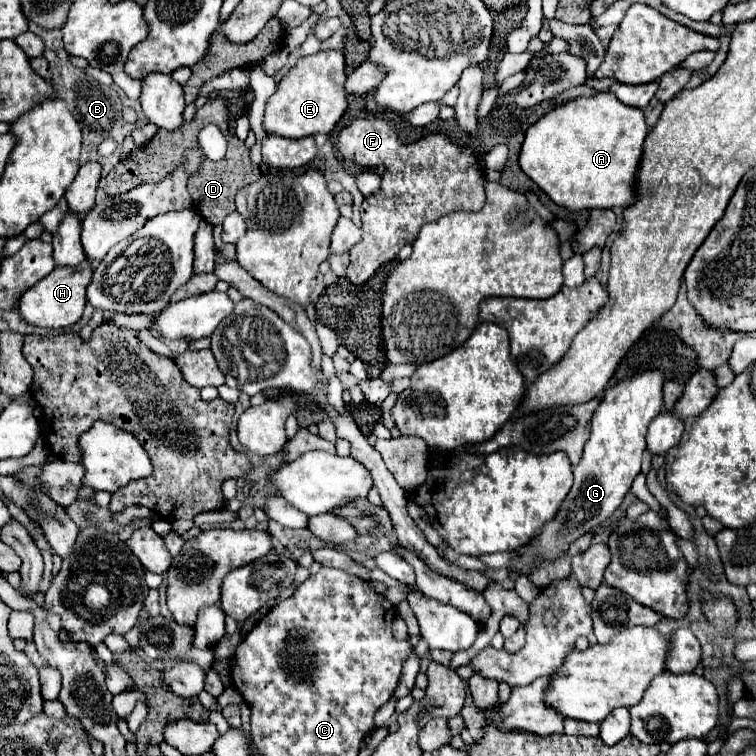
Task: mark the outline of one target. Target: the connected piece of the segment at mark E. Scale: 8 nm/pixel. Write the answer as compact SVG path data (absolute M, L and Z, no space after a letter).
M328 50L300 58L298 64L280 80L274 96L266 104L264 114L266 134L284 138L330 134L346 110L344 80L346 80L344 54L340 50Z

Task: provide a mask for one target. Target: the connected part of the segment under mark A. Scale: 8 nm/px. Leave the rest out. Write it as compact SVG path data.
M610 90L598 92L590 98L576 98L564 106L558 106L544 114L534 126L530 126L520 150L520 168L532 178L540 190L544 190L552 202L566 206L568 210L584 208L614 208L628 206L634 198L634 174L642 154L642 142L648 134L644 114L640 108L624 106Z

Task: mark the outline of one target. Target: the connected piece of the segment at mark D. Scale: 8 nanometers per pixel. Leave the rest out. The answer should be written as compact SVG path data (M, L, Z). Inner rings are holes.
M228 136L228 154L220 160L220 162L210 162L204 160L202 168L198 174L194 174L188 180L188 192L194 200L194 208L200 212L200 216L210 222L210 224L222 224L224 218L234 212L234 196L240 188L256 182L260 178L260 170L258 166L252 164L250 156L248 156L248 148L246 144L242 144L238 138Z

